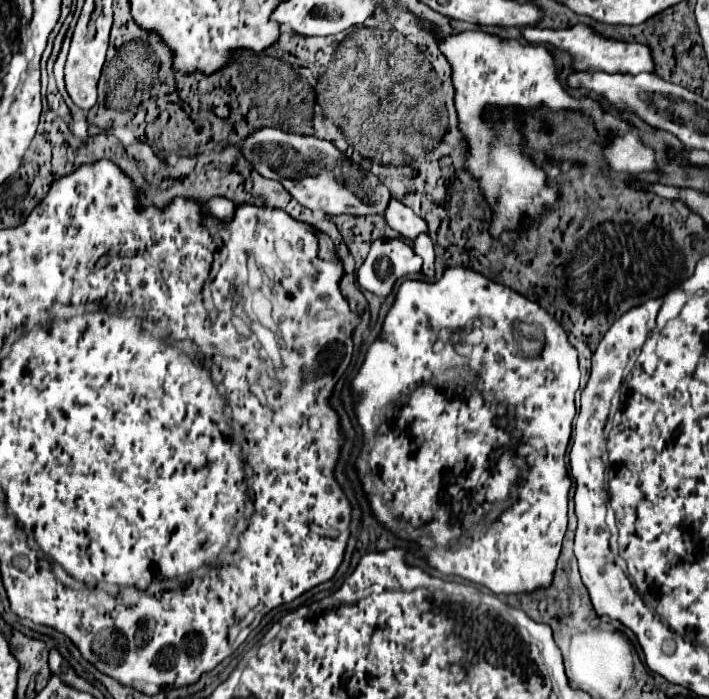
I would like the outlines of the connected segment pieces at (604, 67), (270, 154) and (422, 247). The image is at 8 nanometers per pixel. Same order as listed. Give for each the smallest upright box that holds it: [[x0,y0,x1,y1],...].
[[520,24,654,74],[238,128,390,214],[414,234,434,278]]

